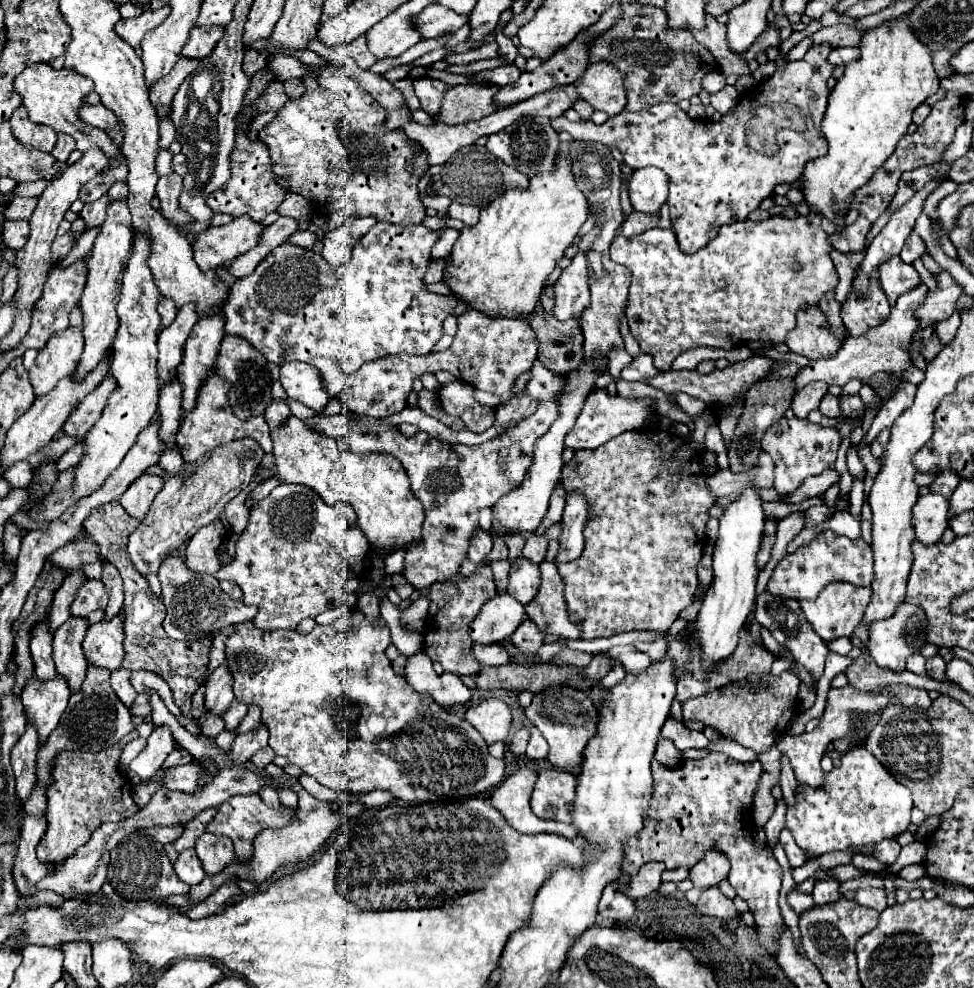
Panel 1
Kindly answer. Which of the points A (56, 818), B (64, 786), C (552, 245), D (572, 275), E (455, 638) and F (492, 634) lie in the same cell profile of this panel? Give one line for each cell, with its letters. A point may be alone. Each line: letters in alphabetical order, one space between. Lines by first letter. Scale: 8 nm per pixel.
A B
C
D
E
F

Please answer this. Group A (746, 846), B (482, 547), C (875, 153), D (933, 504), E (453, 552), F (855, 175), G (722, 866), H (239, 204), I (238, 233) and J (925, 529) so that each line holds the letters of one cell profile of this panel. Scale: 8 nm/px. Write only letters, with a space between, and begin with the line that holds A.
A
B
C F
D J
E
G
H
I

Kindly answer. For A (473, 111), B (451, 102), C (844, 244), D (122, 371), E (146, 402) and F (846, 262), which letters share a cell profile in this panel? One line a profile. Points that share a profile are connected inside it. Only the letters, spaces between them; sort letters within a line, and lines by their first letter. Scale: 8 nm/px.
A B
C
D E
F

